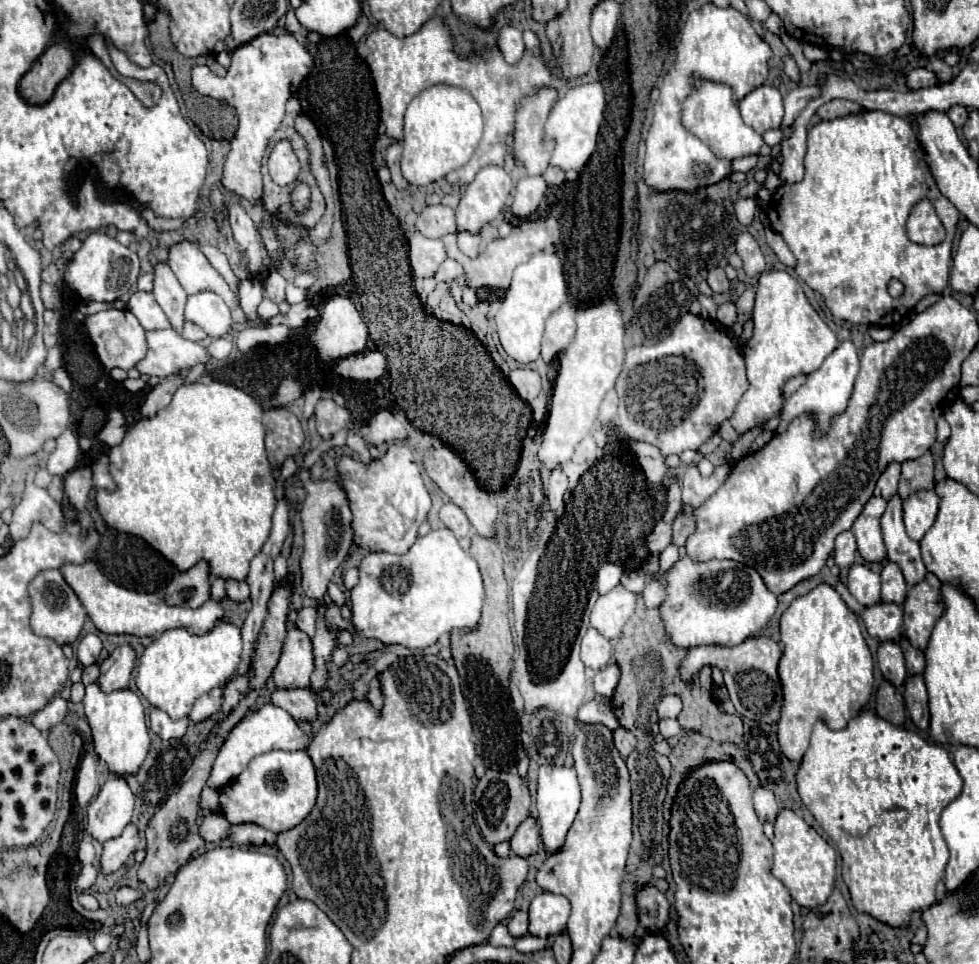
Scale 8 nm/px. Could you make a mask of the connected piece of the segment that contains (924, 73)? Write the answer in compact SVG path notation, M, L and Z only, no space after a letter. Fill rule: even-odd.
M916 68L912 70L908 76L906 76L906 86L910 90L920 90L920 88L930 88L930 86L936 86L938 84L938 78L926 70L926 68Z

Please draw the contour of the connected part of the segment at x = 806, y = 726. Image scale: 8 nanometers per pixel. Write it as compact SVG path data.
M828 584L816 586L788 606L780 618L780 634L784 654L778 674L784 690L784 706L778 722L778 742L788 760L802 762L812 726L818 720L834 730L846 728L868 706L874 690L874 662L856 614Z

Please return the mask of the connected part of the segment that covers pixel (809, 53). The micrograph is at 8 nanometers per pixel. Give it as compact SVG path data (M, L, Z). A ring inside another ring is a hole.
M807 43L803 44L803 52L804 55L808 57L811 61L820 61L828 58L828 52L824 50L824 48L820 48L820 46Z

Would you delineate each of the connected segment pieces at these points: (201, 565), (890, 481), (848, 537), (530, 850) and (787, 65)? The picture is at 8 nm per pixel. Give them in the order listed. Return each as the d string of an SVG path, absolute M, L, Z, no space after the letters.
M198 562L188 572L178 574L164 592L166 604L182 604L182 608L200 608L210 598L210 570L206 562Z
M894 462L880 476L880 480L876 484L876 496L880 494L884 500L890 500L890 496L894 496L898 492L898 480L900 480L900 464Z
M850 530L838 534L836 548L834 548L834 560L836 560L838 568L850 568L854 564L854 560L856 560L856 540L854 540L854 534Z
M532 816L526 818L518 826L514 836L510 838L510 848L512 848L512 854L522 856L522 858L536 854L536 850L538 850L538 826L536 826L536 820Z
M788 56L788 58L784 58L784 72L786 72L786 76L792 80L792 82L800 82L800 70L798 70L798 66L796 66L796 62L794 62L794 58L792 56Z

